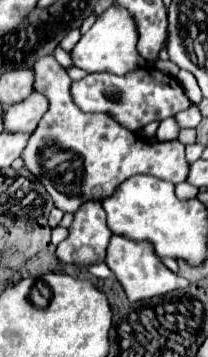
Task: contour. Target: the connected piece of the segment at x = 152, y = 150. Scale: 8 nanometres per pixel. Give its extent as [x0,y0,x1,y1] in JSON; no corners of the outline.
[22,54,188,212]

